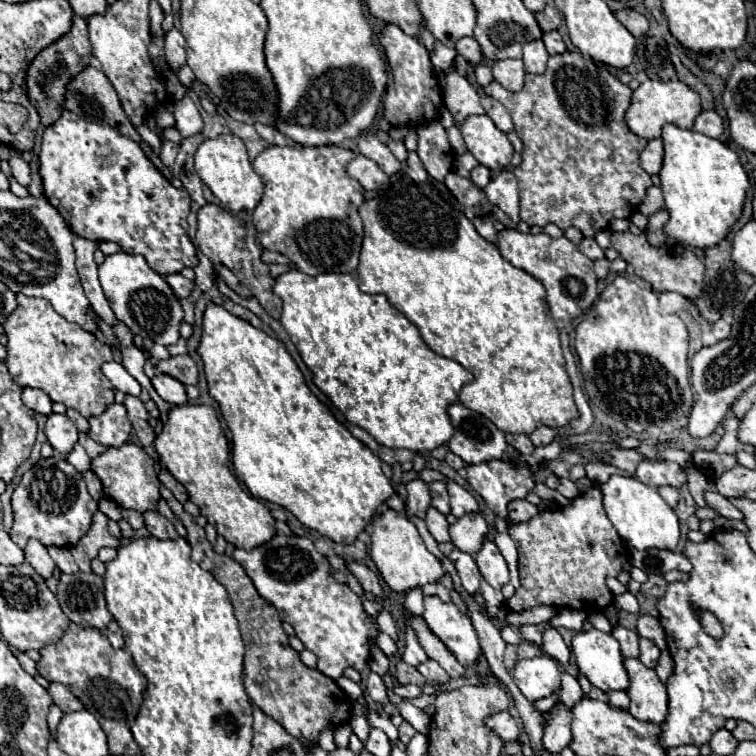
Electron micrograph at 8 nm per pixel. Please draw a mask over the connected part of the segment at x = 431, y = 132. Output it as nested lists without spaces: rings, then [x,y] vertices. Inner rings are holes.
[[[433,120],[431,124],[417,128],[419,134],[419,148],[417,154],[425,166],[425,170],[439,182],[451,172],[453,168],[453,150],[447,140],[445,128],[439,120]]]

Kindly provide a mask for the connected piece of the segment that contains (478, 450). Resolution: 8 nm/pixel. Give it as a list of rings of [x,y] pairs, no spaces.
[[[461,402],[451,404],[447,414],[455,428],[455,434],[449,440],[449,450],[461,456],[467,464],[497,460],[505,454],[505,434],[489,418],[471,412]]]

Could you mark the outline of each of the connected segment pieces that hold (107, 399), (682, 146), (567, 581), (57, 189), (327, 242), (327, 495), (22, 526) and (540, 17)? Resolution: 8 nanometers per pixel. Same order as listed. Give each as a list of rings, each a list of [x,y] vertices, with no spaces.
[[[17,294],[17,308],[7,316],[7,322],[3,324],[3,328],[5,328],[7,340],[9,340],[7,342],[5,364],[7,364],[7,370],[9,370],[11,378],[21,388],[29,386],[29,388],[43,390],[53,402],[57,402],[57,404],[53,404],[55,412],[63,414],[67,408],[75,408],[85,418],[91,418],[91,416],[103,414],[107,410],[107,406],[111,406],[115,402],[115,388],[101,372],[101,364],[107,362],[107,360],[113,360],[109,346],[99,342],[95,338],[95,334],[83,330],[79,324],[69,322],[63,316],[59,316],[51,308],[51,304],[47,300],[43,300],[43,298],[29,298],[25,294]]]
[[[673,124],[663,126],[661,138],[665,144],[665,158],[659,178],[665,210],[669,212],[663,234],[691,248],[709,248],[719,244],[739,220],[749,188],[749,178],[739,156],[719,140]]]
[[[597,486],[579,494],[571,506],[545,510],[525,524],[509,528],[519,552],[521,588],[505,604],[513,612],[523,612],[541,604],[601,612],[613,602],[605,584],[607,576],[617,576],[627,562],[627,548],[605,514]]]
[[[63,112],[61,118],[43,134],[43,148],[39,154],[39,174],[43,180],[45,196],[71,226],[77,236],[103,242],[113,240],[127,254],[145,256],[147,264],[161,276],[181,272],[185,266],[197,266],[197,250],[187,236],[189,194],[173,188],[143,154],[143,150],[117,128],[109,124],[85,122],[73,112]]]
[[[269,146],[255,158],[253,170],[263,180],[263,198],[253,210],[253,224],[263,248],[287,256],[301,272],[309,276],[317,276],[321,272],[351,274],[357,270],[363,240],[363,224],[357,208],[365,198],[361,184],[345,172],[345,166],[353,156],[355,152],[343,146]]]
[[[207,304],[197,352],[203,360],[209,394],[217,400],[233,434],[233,468],[237,478],[255,498],[287,508],[303,526],[317,530],[337,544],[353,544],[357,534],[375,516],[377,508],[393,496],[393,488],[381,470],[381,460],[353,438],[351,432],[335,420],[331,410],[307,388],[301,370],[283,342],[233,316],[223,306]]]
[[[41,458],[17,484],[13,498],[13,530],[11,540],[25,548],[29,538],[37,538],[45,546],[75,546],[91,528],[97,500],[87,492],[81,472],[77,472],[67,460]]]
[[[547,6],[545,10],[537,12],[537,14],[535,14],[535,18],[537,18],[537,24],[541,26],[541,30],[543,30],[543,32],[557,30],[557,28],[559,28],[559,24],[561,24],[561,14],[559,14],[559,10],[557,10],[557,8],[553,8],[553,6]]]

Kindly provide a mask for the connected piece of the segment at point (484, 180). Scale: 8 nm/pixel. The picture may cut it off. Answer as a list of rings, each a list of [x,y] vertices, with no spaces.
[[[477,166],[477,168],[473,168],[473,172],[471,172],[471,180],[473,180],[479,188],[485,188],[485,186],[491,182],[491,170],[485,168],[485,166]]]

